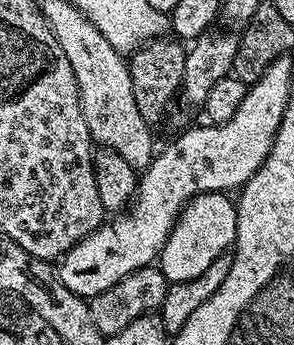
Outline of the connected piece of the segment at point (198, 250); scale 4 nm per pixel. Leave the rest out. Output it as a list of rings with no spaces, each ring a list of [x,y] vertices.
[[[201,193],[190,198],[190,202],[183,207],[178,222],[168,235],[168,243],[163,247],[156,262],[157,268],[161,269],[168,279],[186,281],[190,277],[200,275],[233,246],[238,207],[228,198],[226,193]]]

